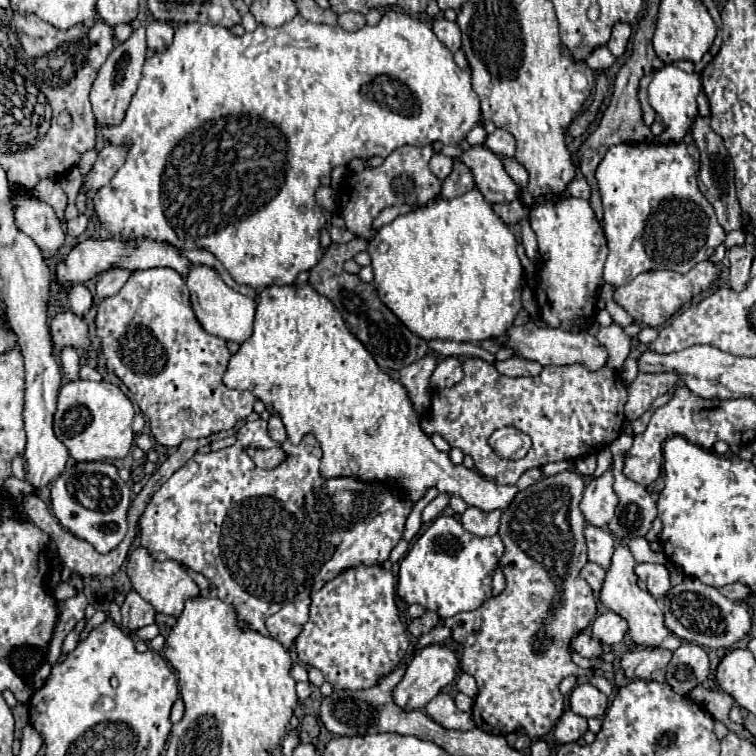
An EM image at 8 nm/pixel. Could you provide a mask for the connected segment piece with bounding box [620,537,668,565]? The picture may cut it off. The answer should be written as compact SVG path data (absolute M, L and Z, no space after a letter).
M638 537L638 539L620 539L620 543L630 547L632 555L634 555L634 559L638 563L642 563L642 561L646 561L646 563L662 563L662 565L668 563L666 555L662 551L652 551L648 541L642 539L642 537Z

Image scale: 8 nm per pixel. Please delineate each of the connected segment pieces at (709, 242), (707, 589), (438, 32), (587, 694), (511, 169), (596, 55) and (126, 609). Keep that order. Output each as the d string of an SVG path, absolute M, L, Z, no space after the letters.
M620 143L606 151L596 171L596 181L602 197L602 227L608 243L608 259L604 265L604 281L618 287L630 283L646 271L672 269L688 273L696 263L714 255L726 233L716 221L714 207L698 189L700 153L696 147L680 143Z
M686 577L682 583L674 585L666 595L666 627L678 635L680 639L686 639L690 643L712 647L712 649L728 649L734 643L738 643L750 629L750 615L742 611L742 615L736 615L738 605L730 599L726 599L718 589L702 583L700 579Z
M438 17L438 19L434 21L432 31L434 31L434 35L436 35L450 51L460 49L460 29L458 29L456 23L446 21L444 17Z
M580 683L574 687L570 695L570 707L576 715L582 715L586 719L604 717L606 707L608 707L608 697L600 693L594 685Z
M502 157L502 161L504 161L504 167L506 167L508 175L524 189L526 183L528 183L528 171L518 161L514 161L512 157Z
M602 45L602 47L596 47L596 49L590 53L590 57L586 59L586 65L588 65L590 69L594 69L594 71L606 71L614 61L616 61L614 55L608 51L606 45Z
M128 591L122 603L122 627L134 631L138 627L154 623L154 607L144 601L136 591Z

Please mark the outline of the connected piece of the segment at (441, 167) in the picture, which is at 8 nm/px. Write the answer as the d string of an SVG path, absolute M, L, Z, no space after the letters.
M434 153L430 159L430 169L438 179L446 179L452 171L452 159L442 153Z

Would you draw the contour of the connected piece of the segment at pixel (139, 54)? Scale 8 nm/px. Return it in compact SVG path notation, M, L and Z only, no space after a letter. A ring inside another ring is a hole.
M138 27L126 43L120 43L112 49L110 57L106 59L106 63L98 71L98 77L92 85L90 101L92 101L94 115L96 115L100 125L104 125L104 123L116 125L116 123L122 121L122 117L124 117L124 113L130 105L130 99L132 99L132 95L138 87L144 59L146 59L146 31L144 31L144 27Z

